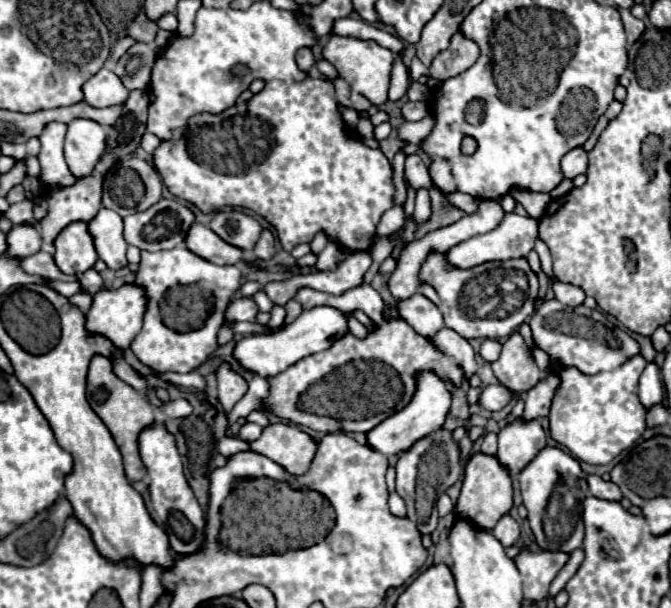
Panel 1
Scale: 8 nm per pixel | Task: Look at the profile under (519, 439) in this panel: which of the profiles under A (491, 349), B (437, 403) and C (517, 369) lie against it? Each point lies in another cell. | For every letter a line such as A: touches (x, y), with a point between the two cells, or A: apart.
A: apart
B: apart
C: apart

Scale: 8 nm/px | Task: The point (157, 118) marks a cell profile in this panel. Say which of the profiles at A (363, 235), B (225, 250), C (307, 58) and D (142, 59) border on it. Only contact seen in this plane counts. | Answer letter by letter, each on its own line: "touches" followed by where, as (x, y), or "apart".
A: touches (196, 115)
B: apart
C: touches (295, 59)
D: touches (151, 70)

